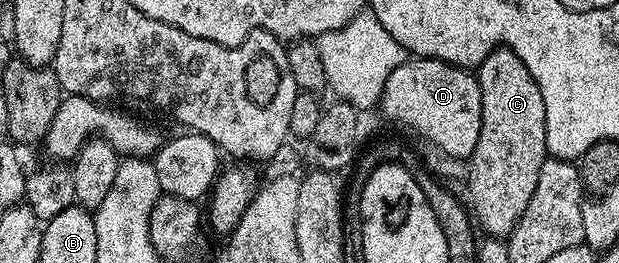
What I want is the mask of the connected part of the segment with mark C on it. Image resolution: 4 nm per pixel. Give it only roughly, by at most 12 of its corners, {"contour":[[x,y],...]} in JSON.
{"contour":[[508,46],[477,67],[467,170],[484,235],[507,236],[549,157],[545,100]]}

